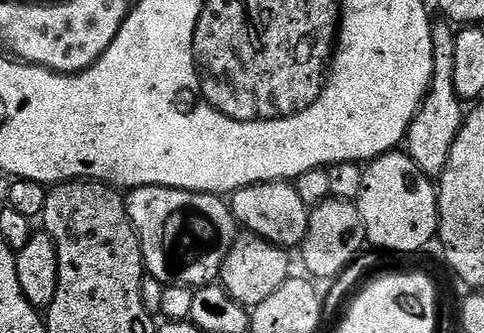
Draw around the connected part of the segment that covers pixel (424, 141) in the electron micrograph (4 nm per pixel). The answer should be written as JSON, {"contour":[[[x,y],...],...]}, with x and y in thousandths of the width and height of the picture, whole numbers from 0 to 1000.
{"contour":[[[907,63],[893,78],[890,96],[895,99],[895,195],[899,204],[882,285],[841,390],[837,462],[853,480],[862,508],[870,508],[870,520],[907,532],[924,505],[936,423],[944,423],[944,399],[952,399],[952,375],[961,354],[961,309],[948,294],[944,267],[936,267],[936,156],[944,150],[942,84],[930,66]]]}

